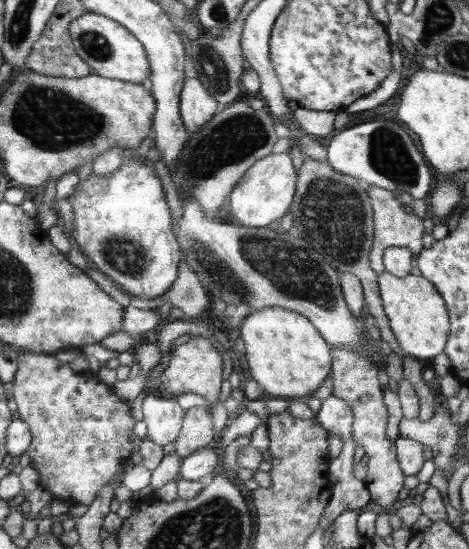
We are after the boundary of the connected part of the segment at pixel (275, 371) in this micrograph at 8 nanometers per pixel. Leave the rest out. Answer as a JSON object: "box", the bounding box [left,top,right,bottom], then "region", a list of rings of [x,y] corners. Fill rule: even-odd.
{"box":[238,307,332,401],"region":[[[266,307],[252,311],[238,330],[246,348],[250,375],[268,395],[280,395],[287,401],[311,395],[331,375],[332,347],[303,315],[282,307]]]}

